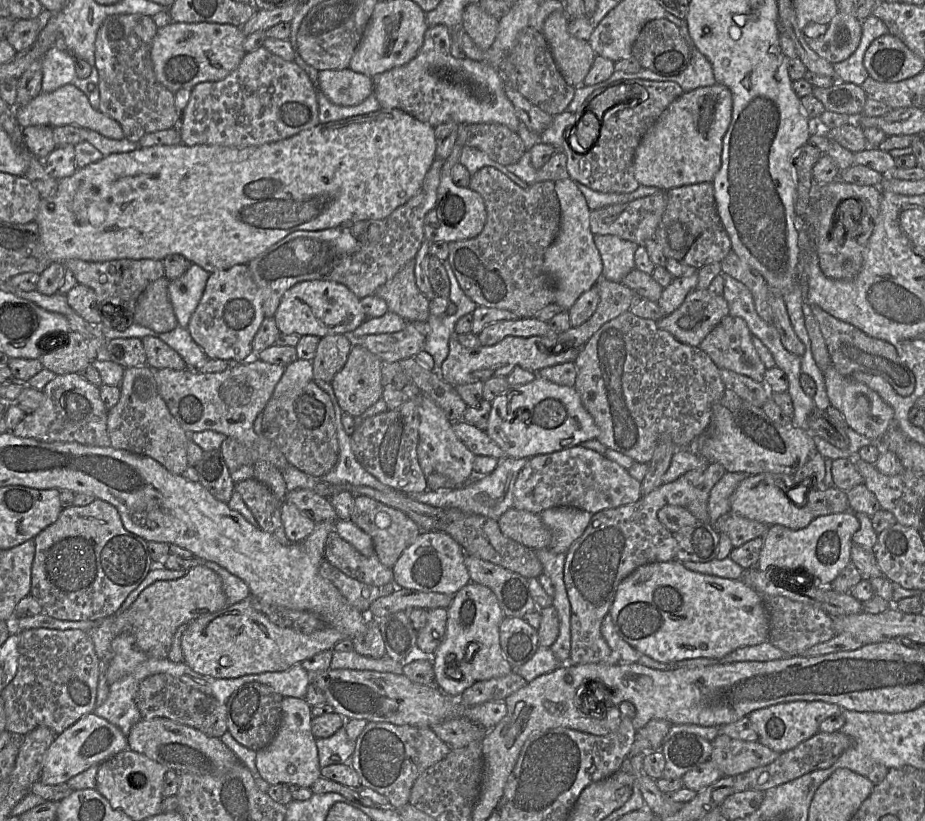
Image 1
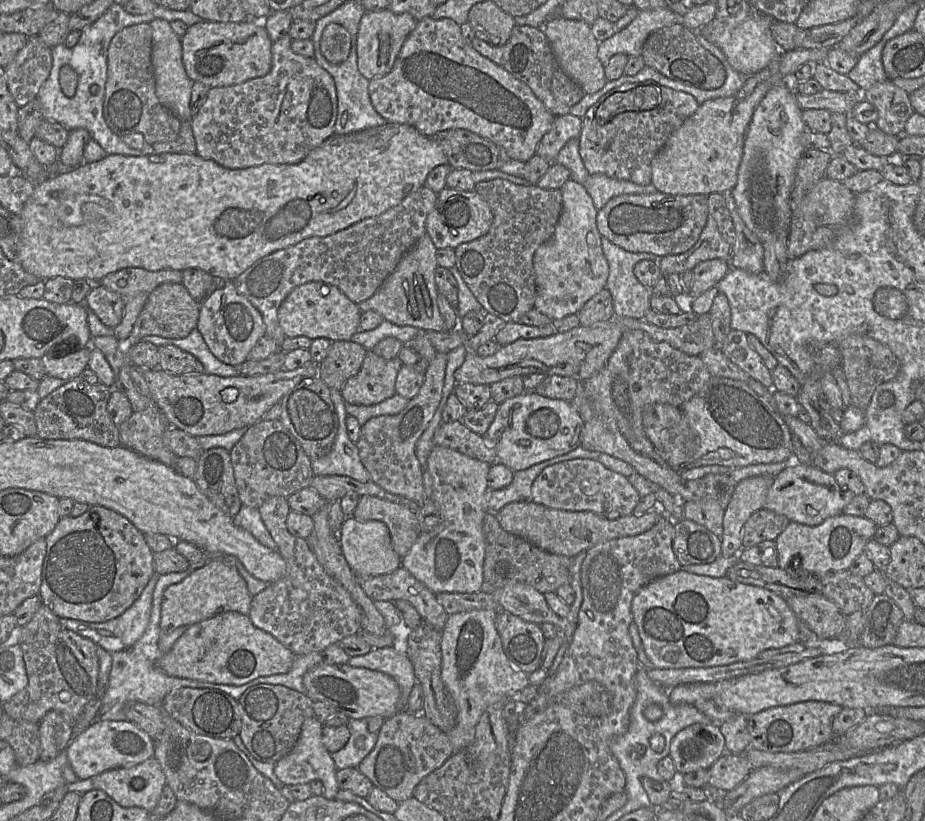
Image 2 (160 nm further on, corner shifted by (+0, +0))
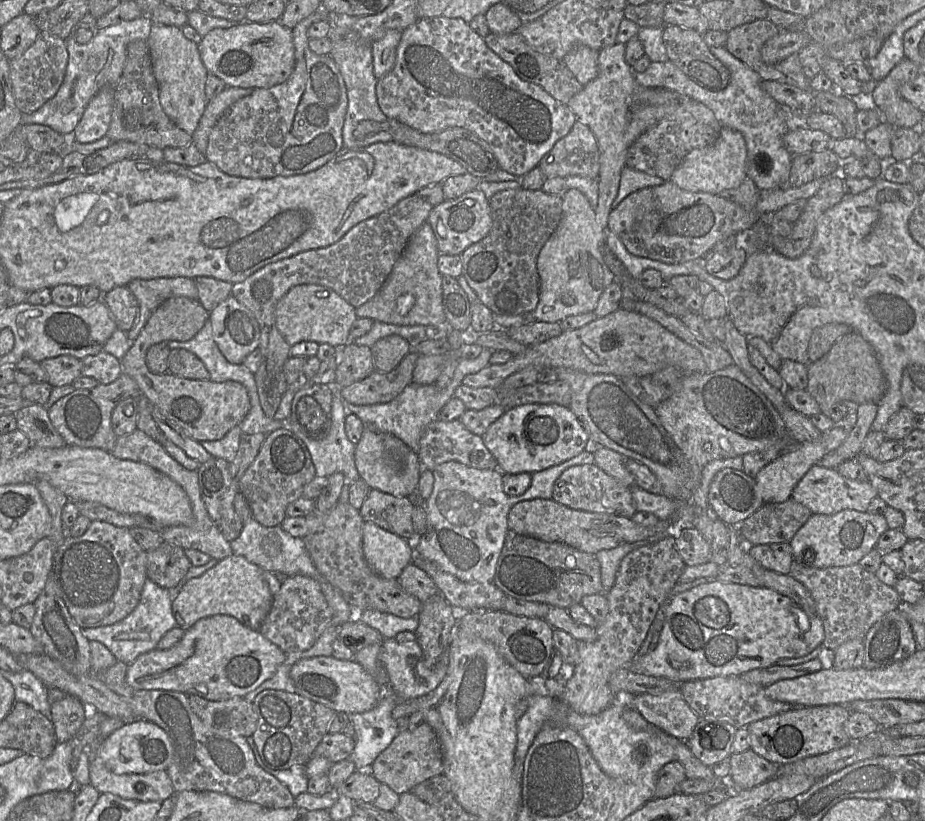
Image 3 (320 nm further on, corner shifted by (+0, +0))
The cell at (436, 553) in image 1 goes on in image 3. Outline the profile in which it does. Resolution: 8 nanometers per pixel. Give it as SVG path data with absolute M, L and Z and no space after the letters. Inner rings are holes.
M457 461L440 464L433 470L434 488L426 500L428 531L416 536L414 553L435 562L444 571L465 582L493 583L496 564L503 548L508 527L508 513L513 505L503 490L503 473L466 466Z

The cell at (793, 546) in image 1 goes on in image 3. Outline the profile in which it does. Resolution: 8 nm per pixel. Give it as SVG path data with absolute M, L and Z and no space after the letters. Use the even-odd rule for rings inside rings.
M842 510L836 514L812 514L798 530L789 545L793 559L800 562L806 558L806 566L818 569L845 567L858 562L875 549L879 537L888 530L883 515L873 515L855 510Z

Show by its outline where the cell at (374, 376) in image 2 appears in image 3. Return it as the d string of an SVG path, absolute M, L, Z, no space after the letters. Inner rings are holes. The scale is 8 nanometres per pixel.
M412 350L393 371L382 373L375 370L363 380L337 392L345 402L357 406L391 402L412 384L413 371L419 356Z

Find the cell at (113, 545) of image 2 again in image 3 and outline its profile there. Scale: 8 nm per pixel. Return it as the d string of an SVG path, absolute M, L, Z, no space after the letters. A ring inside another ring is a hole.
M91 521L91 523L88 526L88 529L83 535L79 537L72 537L70 535L67 535L63 540L63 542L57 548L55 548L53 556L52 574L54 575L54 579L57 582L57 594L63 599L75 623L82 629L96 628L112 625L124 619L135 609L135 607L139 603L144 583L148 578L146 571L146 562L147 562L147 551L145 551L137 543L137 541L133 538L128 528L117 527L103 521Z

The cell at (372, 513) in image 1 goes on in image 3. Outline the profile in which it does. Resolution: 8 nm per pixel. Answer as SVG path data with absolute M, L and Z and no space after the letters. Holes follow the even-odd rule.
M371 489L359 511L364 522L374 523L413 544L416 536L421 536L416 534L412 521L415 506L407 497Z

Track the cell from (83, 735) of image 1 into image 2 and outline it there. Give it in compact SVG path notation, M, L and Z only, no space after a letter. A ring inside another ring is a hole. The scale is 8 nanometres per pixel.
M127 720L99 721L76 736L65 751L74 773L80 780L85 780L107 770L144 762L154 756L155 742L145 731Z

